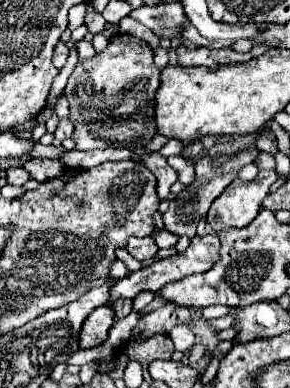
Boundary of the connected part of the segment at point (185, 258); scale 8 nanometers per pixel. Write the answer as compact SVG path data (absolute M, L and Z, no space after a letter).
M214 234L202 236L202 238L196 236L192 240L192 244L188 246L186 252L176 254L176 256L170 256L166 260L158 260L158 262L154 262L154 264L150 264L150 266L146 266L146 268L142 268L138 272L132 272L130 276L126 276L122 280L116 280L110 286L110 298L108 298L106 306L112 306L118 298L130 298L130 300L134 300L144 290L158 292L168 282L182 280L184 276L190 276L190 274L196 274L196 272L208 272L214 266L214 262L218 262L218 258L220 258L220 240L218 240L218 236L214 236Z

